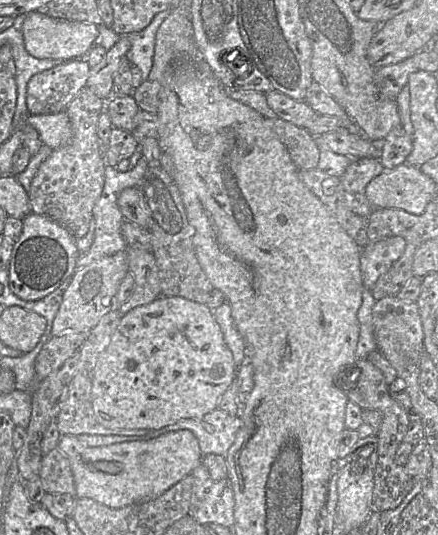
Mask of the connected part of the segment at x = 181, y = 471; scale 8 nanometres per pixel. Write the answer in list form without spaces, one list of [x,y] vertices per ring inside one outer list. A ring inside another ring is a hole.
[[[189,430],[163,434],[148,441],[88,447],[75,435],[62,435],[57,449],[69,460],[75,497],[93,499],[113,509],[156,499],[202,463],[199,442]]]

